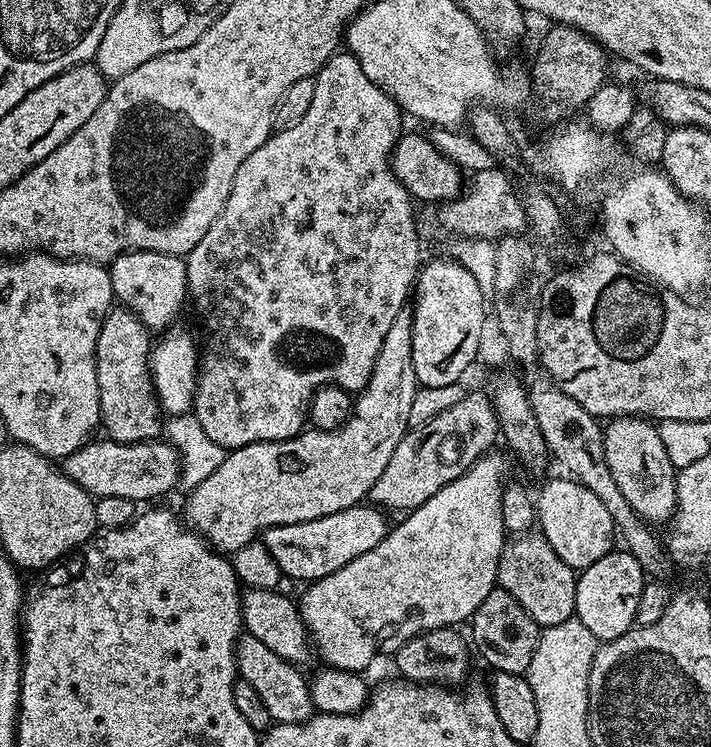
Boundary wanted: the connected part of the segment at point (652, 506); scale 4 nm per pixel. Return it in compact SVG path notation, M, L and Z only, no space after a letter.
M617 416L607 421L604 428L606 466L618 482L626 502L645 522L667 521L676 506L676 474L678 469L670 462L666 446L662 446L659 427L643 416Z

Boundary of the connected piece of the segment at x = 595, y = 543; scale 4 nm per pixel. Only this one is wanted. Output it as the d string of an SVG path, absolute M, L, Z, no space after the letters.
M568 476L548 481L536 496L537 523L554 552L571 568L583 570L613 551L616 524L601 501L586 486Z

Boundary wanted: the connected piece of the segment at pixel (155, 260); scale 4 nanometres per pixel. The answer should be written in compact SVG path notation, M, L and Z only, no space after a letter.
M123 252L108 268L112 295L150 330L173 327L188 296L188 266L179 256L161 252Z

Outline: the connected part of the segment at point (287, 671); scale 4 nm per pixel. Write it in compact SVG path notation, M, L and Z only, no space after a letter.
M244 634L241 635L236 645L236 670L239 679L250 682L258 693L258 698L270 710L270 718L277 724L302 724L314 715L312 706L312 690L309 681L304 680L297 665L291 664L288 660L278 658L274 650L258 642L258 638Z

